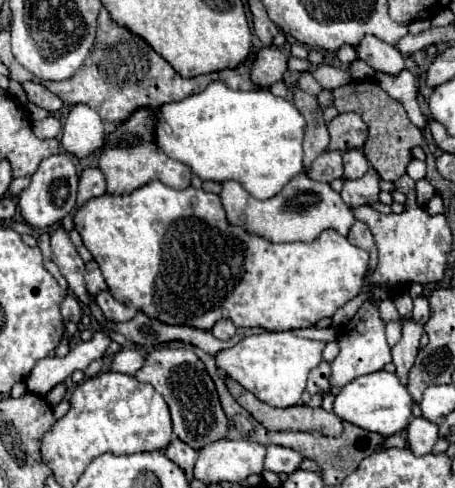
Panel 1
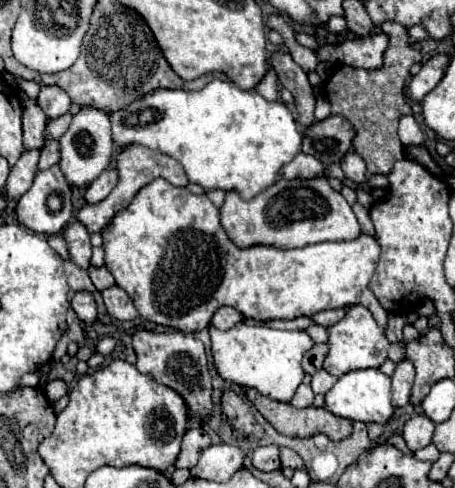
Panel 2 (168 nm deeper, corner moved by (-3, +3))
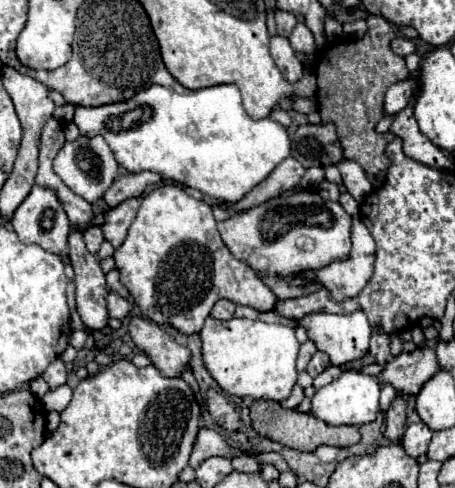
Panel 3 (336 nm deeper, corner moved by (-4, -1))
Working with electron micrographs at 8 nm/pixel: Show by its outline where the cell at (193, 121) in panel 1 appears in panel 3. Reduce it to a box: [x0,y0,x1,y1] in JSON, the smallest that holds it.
[74,84,290,202]

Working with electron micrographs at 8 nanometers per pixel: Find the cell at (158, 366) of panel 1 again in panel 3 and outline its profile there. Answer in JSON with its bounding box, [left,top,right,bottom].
[128,316,190,376]

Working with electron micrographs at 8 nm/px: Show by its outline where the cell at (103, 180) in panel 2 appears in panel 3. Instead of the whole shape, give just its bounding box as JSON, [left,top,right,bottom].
[104,172,162,208]

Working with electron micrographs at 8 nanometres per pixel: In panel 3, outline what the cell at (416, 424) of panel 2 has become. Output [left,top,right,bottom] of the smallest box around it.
[402,422,432,458]

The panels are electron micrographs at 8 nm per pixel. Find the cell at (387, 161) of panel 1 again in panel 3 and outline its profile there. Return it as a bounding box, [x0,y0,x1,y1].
[314,16,410,176]

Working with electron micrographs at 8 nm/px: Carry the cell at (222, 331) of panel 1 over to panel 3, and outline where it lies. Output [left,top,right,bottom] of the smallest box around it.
[210,300,234,320]

